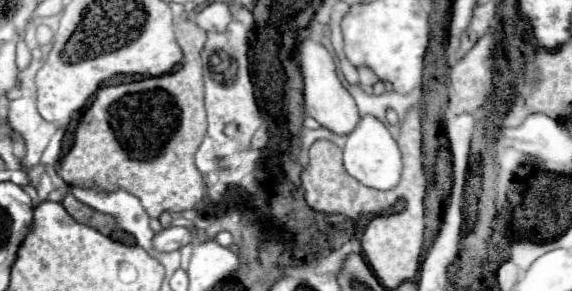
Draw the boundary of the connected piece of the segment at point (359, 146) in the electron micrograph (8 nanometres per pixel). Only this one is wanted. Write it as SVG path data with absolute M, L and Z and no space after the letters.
M362 116L354 134L348 134L344 146L344 166L352 178L376 190L392 190L400 182L402 174L402 158L398 144L390 136L388 128L374 116Z

